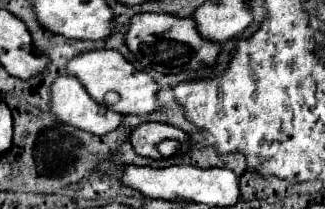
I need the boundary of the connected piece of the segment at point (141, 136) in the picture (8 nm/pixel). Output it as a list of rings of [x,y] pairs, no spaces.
[[[144,122],[130,132],[130,144],[136,150],[136,154],[146,156],[146,158],[154,158],[154,160],[162,158],[158,154],[158,150],[154,148],[154,144],[160,140],[166,140],[166,138],[178,140],[178,142],[186,140],[182,130],[168,126],[168,124],[160,124],[160,122]]]

